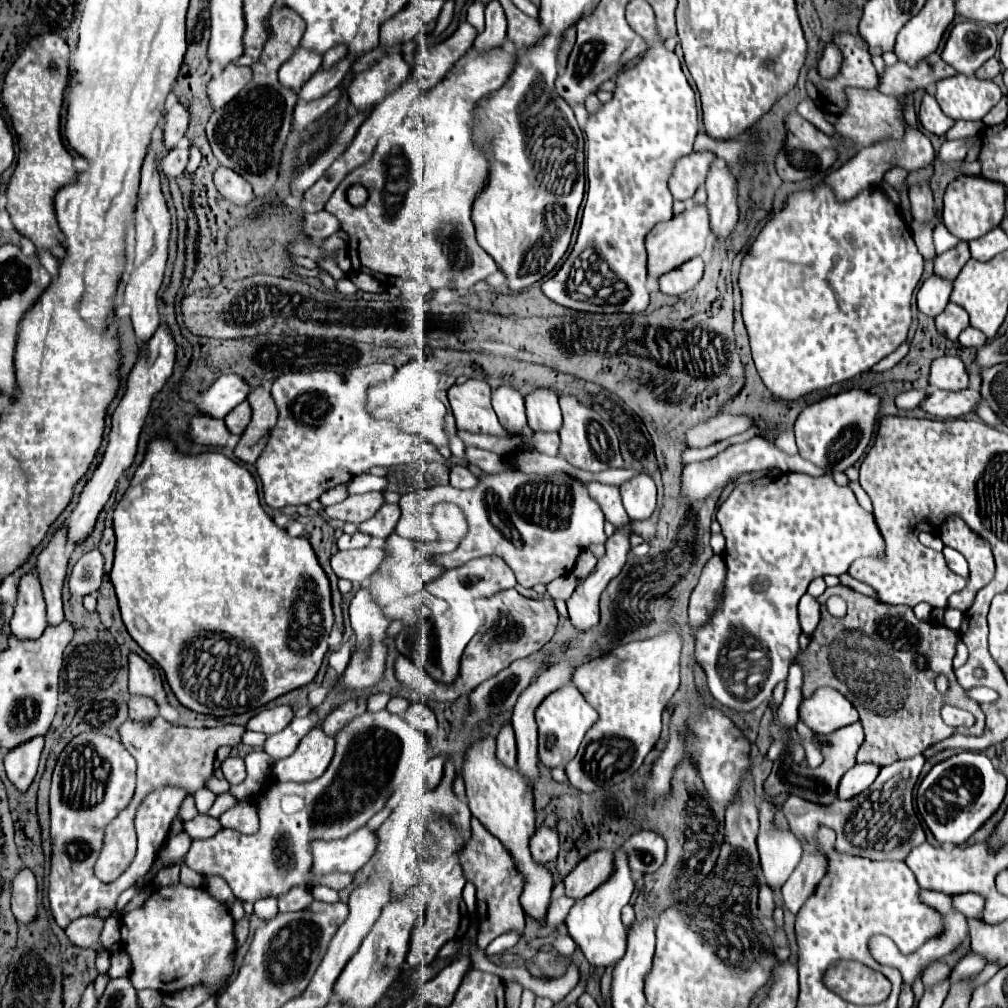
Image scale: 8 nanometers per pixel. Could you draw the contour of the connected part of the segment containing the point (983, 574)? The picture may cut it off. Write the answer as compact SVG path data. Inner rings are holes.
M950 517L942 525L940 539L944 541L944 545L960 551L970 565L970 577L966 589L954 593L948 599L948 607L966 611L974 603L976 593L994 577L994 557L990 543L984 541L980 535L976 535L970 527L966 527L964 521L958 517Z

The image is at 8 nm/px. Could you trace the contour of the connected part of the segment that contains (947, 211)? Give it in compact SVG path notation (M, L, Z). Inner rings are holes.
M958 177L948 185L944 195L944 225L954 237L962 241L978 239L1000 225L1004 217L1004 199L1006 191L1002 183L986 181L980 177Z

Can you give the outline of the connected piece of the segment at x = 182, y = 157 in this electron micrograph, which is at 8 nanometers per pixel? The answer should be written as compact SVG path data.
M178 147L160 161L160 169L166 177L178 177L184 173L186 163L188 163L188 147Z

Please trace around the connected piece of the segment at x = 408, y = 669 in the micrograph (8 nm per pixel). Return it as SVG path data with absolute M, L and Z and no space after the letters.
M504 589L502 593L494 593L494 597L480 599L478 613L482 625L462 653L458 681L454 681L454 685L438 685L438 681L426 675L418 665L414 665L414 661L406 659L404 655L398 655L394 663L398 681L410 689L420 691L432 701L456 701L460 695L472 693L482 681L498 675L512 661L536 653L544 643L550 641L558 625L558 613L552 599L526 599L516 589Z

